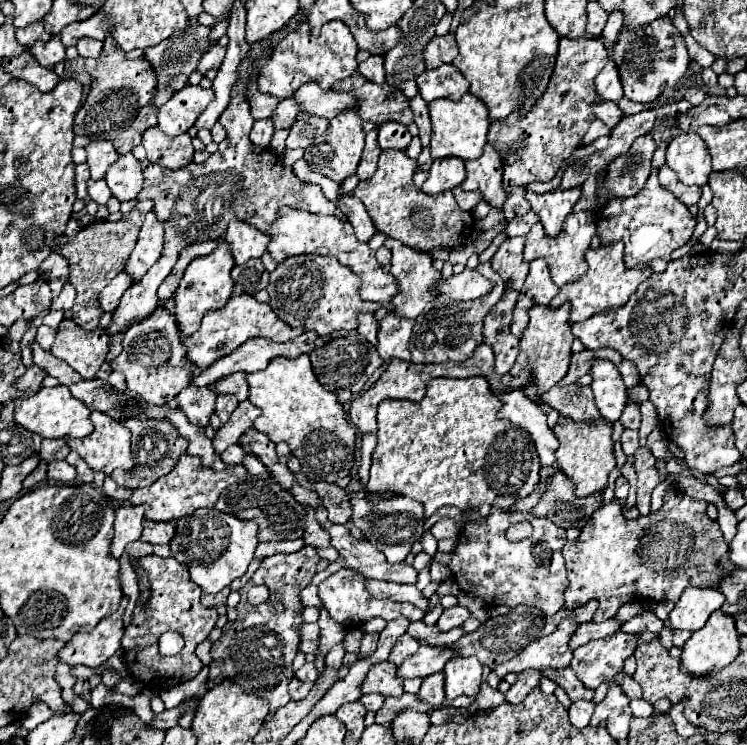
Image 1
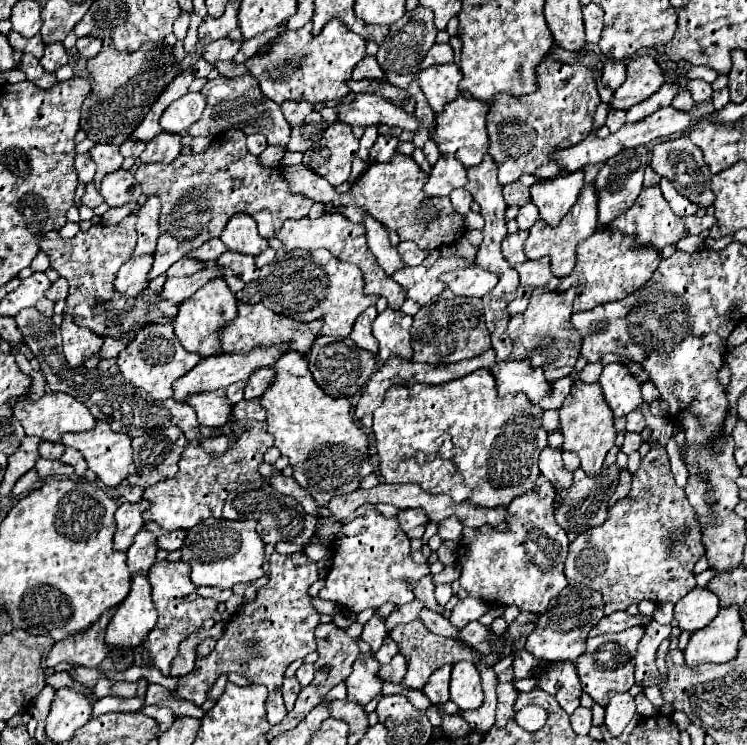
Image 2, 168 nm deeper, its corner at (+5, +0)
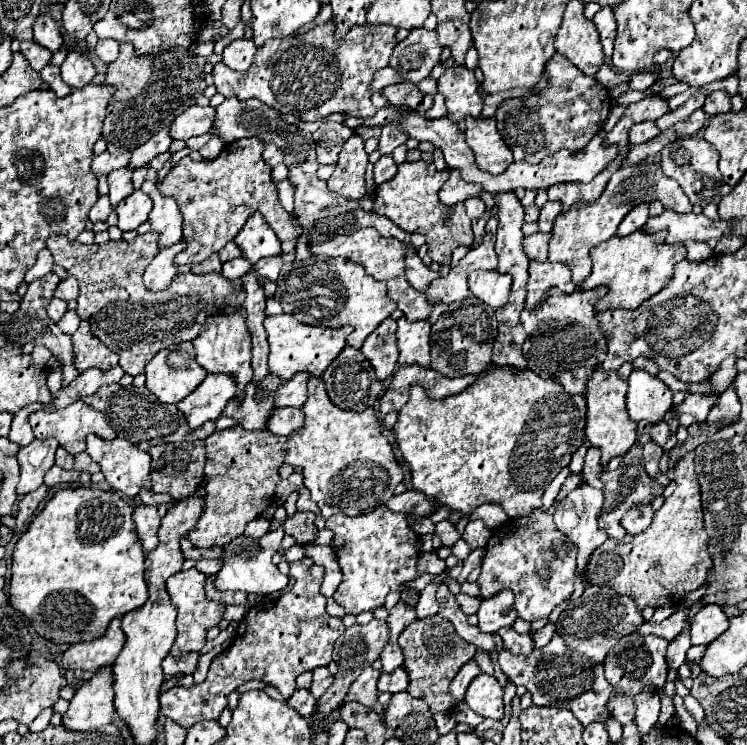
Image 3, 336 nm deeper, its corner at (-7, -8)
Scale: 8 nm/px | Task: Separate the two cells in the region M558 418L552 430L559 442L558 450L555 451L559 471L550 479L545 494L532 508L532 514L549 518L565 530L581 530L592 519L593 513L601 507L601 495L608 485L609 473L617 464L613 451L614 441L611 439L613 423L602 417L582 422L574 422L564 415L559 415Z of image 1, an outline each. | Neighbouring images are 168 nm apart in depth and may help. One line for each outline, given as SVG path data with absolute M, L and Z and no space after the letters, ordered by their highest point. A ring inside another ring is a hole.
M559 415L559 420L552 428L556 440L558 440L558 450L556 454L556 466L562 475L565 475L575 487L575 495L585 497L593 492L604 490L607 487L609 473L615 468L613 446L611 439L613 423L609 423L605 418L597 420L574 422L568 416Z
M558 471L550 479L545 494L532 508L532 514L549 518L555 525L565 530L585 528L593 513L601 507L603 490L592 495L579 497L575 495L574 483Z

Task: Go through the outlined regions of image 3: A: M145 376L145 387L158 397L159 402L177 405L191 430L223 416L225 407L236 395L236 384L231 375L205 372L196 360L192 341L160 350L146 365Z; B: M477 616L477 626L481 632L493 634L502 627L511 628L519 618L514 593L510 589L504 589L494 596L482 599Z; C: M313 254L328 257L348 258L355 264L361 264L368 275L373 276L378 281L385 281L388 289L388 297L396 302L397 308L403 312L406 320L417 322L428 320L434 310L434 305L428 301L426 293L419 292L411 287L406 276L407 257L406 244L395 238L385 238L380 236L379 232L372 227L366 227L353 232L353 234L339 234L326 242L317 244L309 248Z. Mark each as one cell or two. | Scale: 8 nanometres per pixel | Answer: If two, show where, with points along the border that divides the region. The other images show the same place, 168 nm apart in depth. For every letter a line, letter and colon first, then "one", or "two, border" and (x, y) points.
A: two, border (207, 373), (201, 382), (176, 404)
B: one
C: one

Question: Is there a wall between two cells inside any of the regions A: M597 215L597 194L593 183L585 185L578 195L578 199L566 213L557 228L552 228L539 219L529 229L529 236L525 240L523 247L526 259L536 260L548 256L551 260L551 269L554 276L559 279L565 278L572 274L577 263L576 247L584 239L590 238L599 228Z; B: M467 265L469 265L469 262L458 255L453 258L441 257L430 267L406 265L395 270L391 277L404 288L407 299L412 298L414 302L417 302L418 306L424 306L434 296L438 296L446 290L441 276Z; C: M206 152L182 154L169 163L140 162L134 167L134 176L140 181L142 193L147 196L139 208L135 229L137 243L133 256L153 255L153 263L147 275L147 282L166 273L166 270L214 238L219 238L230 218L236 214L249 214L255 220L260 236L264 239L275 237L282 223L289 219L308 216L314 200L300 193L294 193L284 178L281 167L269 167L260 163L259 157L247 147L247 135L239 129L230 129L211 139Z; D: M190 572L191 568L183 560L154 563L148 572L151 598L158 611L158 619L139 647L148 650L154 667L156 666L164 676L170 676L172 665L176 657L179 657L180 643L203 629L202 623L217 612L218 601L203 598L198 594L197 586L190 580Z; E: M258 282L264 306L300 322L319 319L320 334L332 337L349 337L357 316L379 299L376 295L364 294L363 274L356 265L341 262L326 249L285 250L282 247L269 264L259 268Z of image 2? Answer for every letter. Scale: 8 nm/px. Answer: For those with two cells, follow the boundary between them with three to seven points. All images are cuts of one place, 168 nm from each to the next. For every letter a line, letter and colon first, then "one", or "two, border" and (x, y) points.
A: one
B: one
C: two, border (147, 196), (154, 195), (160, 204), (157, 220), (159, 235), (153, 254)
D: one
E: one

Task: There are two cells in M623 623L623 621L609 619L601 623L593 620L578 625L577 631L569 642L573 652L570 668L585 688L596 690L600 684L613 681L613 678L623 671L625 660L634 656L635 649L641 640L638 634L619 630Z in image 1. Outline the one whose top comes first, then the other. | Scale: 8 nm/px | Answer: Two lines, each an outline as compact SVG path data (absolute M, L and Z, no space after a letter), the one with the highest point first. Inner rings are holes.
M609 619L601 623L597 623L597 621L594 620L591 622L588 621L581 623L578 625L574 636L571 637L569 647L571 647L572 650L575 650L575 648L584 646L590 641L606 638L611 633L617 632L623 623L623 621L618 621L615 619Z
M618 630L606 638L590 641L572 650L570 668L585 688L596 690L600 684L613 681L623 671L625 660L634 656L640 641L638 634Z

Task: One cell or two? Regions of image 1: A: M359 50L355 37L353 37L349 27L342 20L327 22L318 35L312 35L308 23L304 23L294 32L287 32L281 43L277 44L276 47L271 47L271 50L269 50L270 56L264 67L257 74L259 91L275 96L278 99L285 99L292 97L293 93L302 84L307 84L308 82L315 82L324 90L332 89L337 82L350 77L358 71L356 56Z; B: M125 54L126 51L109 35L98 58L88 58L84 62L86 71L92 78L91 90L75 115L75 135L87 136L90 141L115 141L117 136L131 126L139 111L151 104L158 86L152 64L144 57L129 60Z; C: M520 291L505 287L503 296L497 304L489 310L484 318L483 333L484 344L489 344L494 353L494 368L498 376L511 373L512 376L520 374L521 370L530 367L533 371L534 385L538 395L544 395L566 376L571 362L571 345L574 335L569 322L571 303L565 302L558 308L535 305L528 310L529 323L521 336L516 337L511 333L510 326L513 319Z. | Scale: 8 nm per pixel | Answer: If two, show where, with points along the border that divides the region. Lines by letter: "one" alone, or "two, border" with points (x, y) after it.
A: one
B: one
C: two, border (518, 337), (518, 351), (515, 361), (509, 370), (510, 372)

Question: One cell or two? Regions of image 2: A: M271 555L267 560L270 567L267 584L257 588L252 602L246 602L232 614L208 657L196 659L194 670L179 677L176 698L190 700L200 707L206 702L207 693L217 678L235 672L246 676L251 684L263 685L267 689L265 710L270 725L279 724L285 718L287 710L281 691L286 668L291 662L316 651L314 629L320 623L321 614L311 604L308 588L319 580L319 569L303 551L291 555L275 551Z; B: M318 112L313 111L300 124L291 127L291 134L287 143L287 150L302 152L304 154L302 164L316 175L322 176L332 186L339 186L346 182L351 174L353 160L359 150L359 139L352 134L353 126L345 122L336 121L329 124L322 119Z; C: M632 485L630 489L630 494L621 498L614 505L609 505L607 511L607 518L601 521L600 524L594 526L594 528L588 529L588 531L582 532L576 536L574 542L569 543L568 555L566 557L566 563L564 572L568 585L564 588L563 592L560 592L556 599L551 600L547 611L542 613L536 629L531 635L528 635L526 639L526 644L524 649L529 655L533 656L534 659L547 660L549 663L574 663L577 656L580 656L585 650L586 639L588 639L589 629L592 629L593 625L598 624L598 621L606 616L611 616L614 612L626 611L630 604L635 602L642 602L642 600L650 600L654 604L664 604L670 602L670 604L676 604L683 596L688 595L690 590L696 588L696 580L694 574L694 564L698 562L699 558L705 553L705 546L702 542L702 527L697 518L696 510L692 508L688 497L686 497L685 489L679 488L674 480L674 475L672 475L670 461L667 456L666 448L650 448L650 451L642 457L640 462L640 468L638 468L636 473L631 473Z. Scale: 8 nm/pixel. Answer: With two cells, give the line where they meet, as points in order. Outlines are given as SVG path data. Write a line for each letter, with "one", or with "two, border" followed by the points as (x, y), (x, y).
A: one
B: two, border (329, 124), (322, 132), (322, 135), (308, 149), (302, 152)
C: two, border (568, 585), (580, 583), (597, 590), (601, 595), (604, 616)

